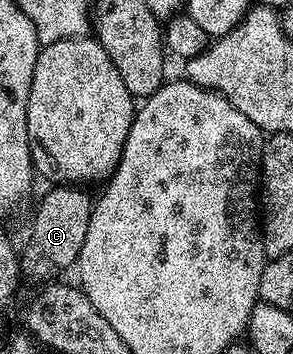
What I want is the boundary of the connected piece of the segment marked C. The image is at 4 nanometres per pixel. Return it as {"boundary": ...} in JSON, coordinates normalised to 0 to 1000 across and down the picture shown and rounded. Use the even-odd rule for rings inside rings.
{"boundary":[[[198,520],[133,571],[92,686],[72,695],[65,760],[82,788],[109,785],[130,802],[160,802],[191,782],[212,751],[253,754],[270,734],[290,655],[304,655],[304,610],[317,579],[314,551],[297,551],[280,523]]]}

